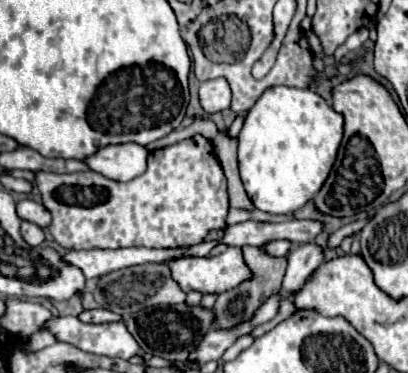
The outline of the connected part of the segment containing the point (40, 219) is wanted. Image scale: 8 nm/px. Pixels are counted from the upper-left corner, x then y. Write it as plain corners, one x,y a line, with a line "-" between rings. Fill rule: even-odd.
22,200
22,202
18,202
16,204
16,212
18,212
18,216
22,220
28,220
32,224
38,224
40,228
48,228
50,222
52,222
50,212
42,204
38,204
34,200

